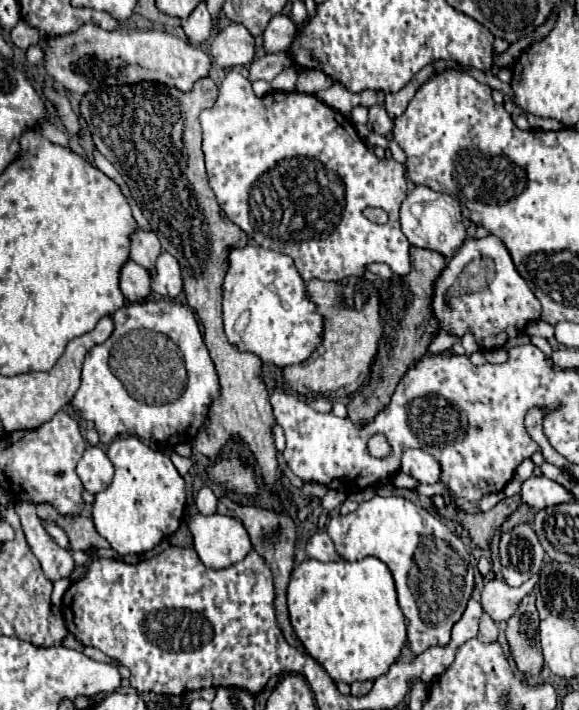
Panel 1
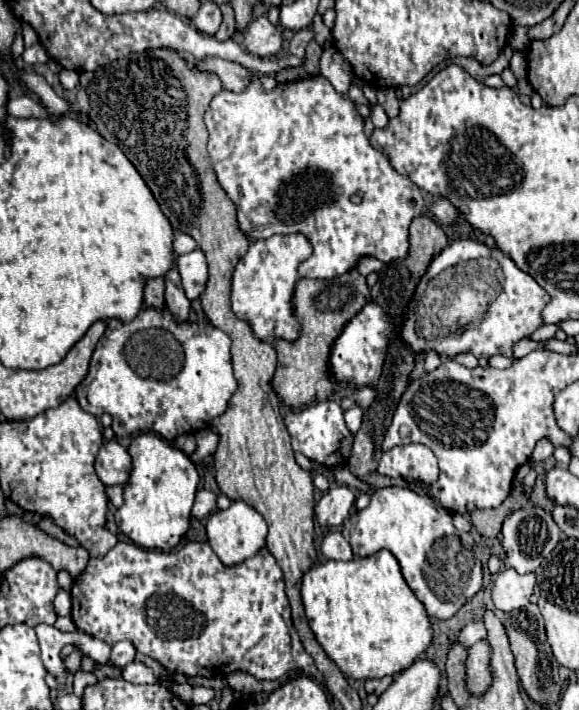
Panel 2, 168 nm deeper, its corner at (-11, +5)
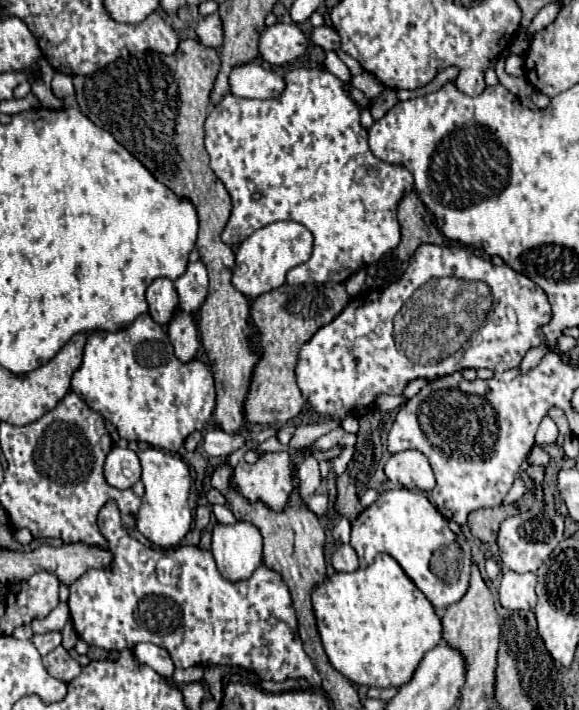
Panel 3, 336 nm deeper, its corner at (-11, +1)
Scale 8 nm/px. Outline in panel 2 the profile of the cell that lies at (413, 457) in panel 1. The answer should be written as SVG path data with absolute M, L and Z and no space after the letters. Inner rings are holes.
M413 443L413 445L395 447L383 453L377 471L393 479L417 477L423 483L431 485L439 477L439 463L431 449L427 449L425 445Z

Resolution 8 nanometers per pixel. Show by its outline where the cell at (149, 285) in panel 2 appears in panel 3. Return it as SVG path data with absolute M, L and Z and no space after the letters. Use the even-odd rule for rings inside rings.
M155 279L147 289L147 303L149 303L149 315L159 323L161 327L167 327L173 319L173 313L179 307L177 293L171 279Z

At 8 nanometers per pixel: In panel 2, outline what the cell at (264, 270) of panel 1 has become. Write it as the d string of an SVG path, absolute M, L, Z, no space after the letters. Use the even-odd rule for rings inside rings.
M287 235L287 237L271 237L271 239L259 239L255 243L249 245L249 251L239 259L235 271L233 271L233 291L231 291L231 307L233 313L241 319L247 321L251 325L253 335L269 345L277 345L279 339L283 341L297 341L303 333L301 329L301 321L295 315L295 307L293 307L293 295L295 295L295 283L299 281L299 265L313 253L311 243L303 237L303 235Z

